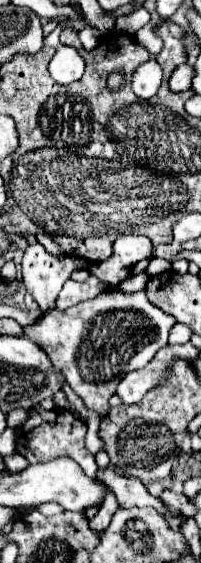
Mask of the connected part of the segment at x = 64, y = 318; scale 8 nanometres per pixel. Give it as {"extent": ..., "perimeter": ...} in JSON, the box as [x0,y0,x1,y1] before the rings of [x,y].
{"extent":[24,290,176,418],"perimeter":[[[106,290],[100,296],[78,302],[62,312],[58,310],[46,312],[46,316],[42,316],[38,324],[24,328],[24,334],[50,356],[52,364],[66,376],[68,386],[84,400],[84,404],[100,418],[104,418],[110,410],[108,400],[116,392],[120,378],[132,370],[146,366],[154,358],[154,354],[168,344],[168,332],[174,326],[174,322],[176,322],[174,316],[158,310],[146,298],[146,290],[138,290],[132,294],[124,294],[120,290]]]}

